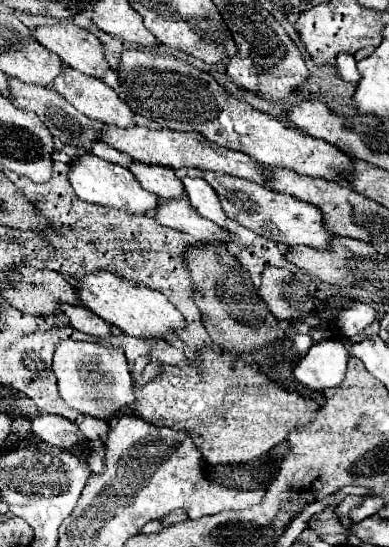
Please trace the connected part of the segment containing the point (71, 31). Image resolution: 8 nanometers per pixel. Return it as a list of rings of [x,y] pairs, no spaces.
[[[75,24],[37,26],[31,32],[41,46],[57,54],[67,66],[83,74],[99,78],[109,70],[99,38]]]

